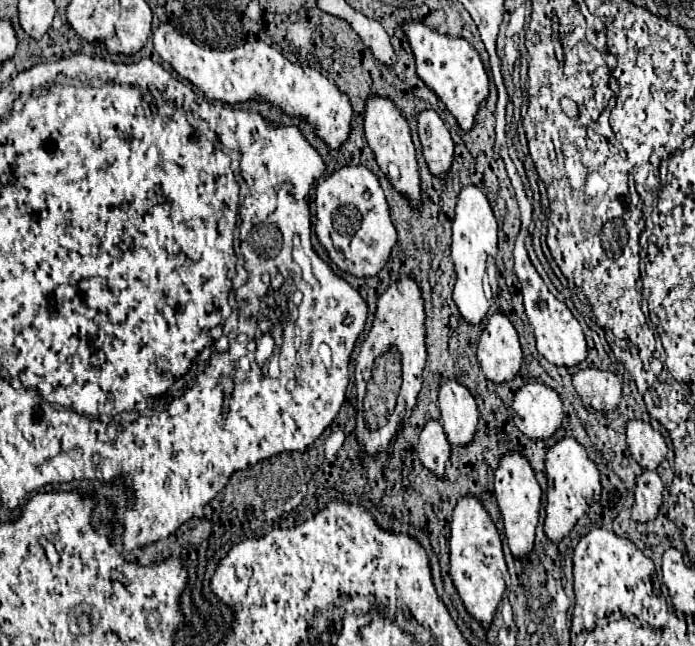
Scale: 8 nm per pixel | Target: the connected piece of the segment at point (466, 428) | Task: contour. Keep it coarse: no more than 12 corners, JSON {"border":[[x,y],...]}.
{"border":[[457,379],[439,389],[449,443],[467,445],[477,429],[475,397]]}

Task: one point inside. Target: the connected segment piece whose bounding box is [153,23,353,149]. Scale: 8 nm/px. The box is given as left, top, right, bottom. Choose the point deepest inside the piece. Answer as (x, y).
(255, 69)

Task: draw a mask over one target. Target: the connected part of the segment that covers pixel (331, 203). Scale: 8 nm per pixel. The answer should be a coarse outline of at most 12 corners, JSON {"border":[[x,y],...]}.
{"border":[[363,165],[317,185],[315,233],[331,261],[377,275],[397,243]]}

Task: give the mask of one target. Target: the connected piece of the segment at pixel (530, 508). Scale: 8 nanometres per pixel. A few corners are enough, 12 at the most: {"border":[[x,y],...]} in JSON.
{"border":[[519,451],[495,469],[513,557],[533,549],[541,487]]}

